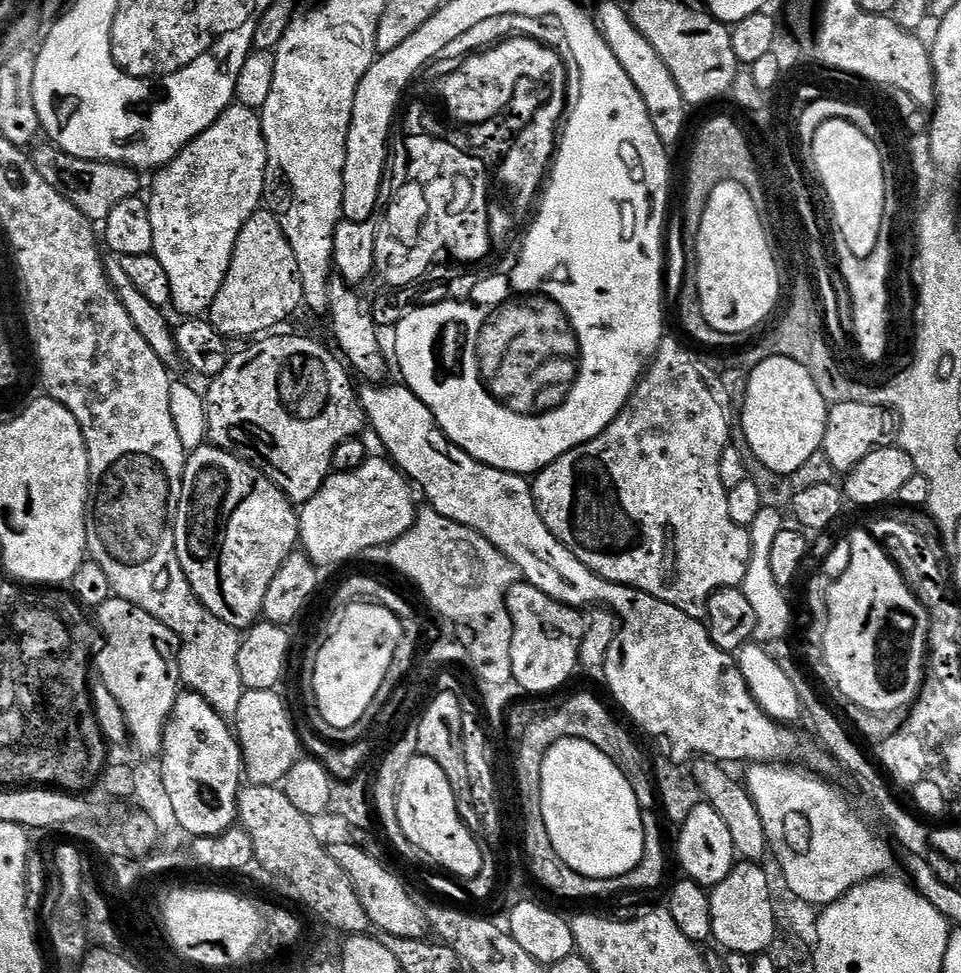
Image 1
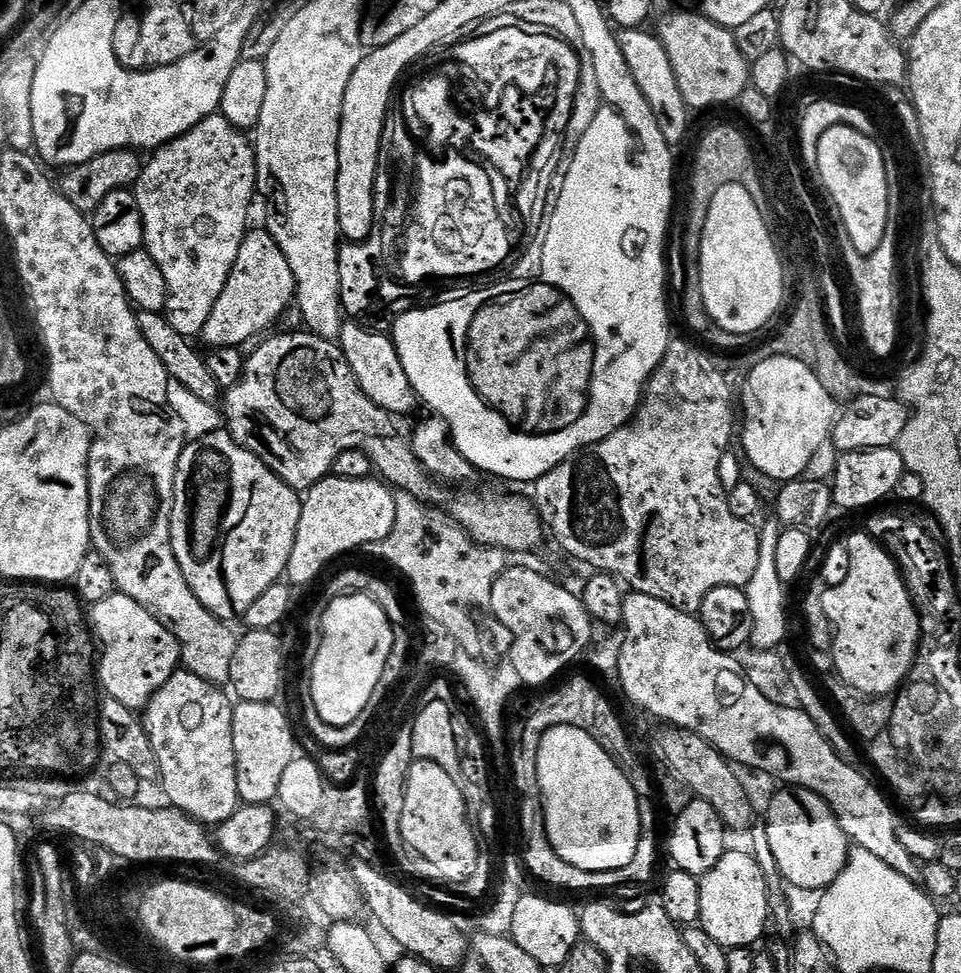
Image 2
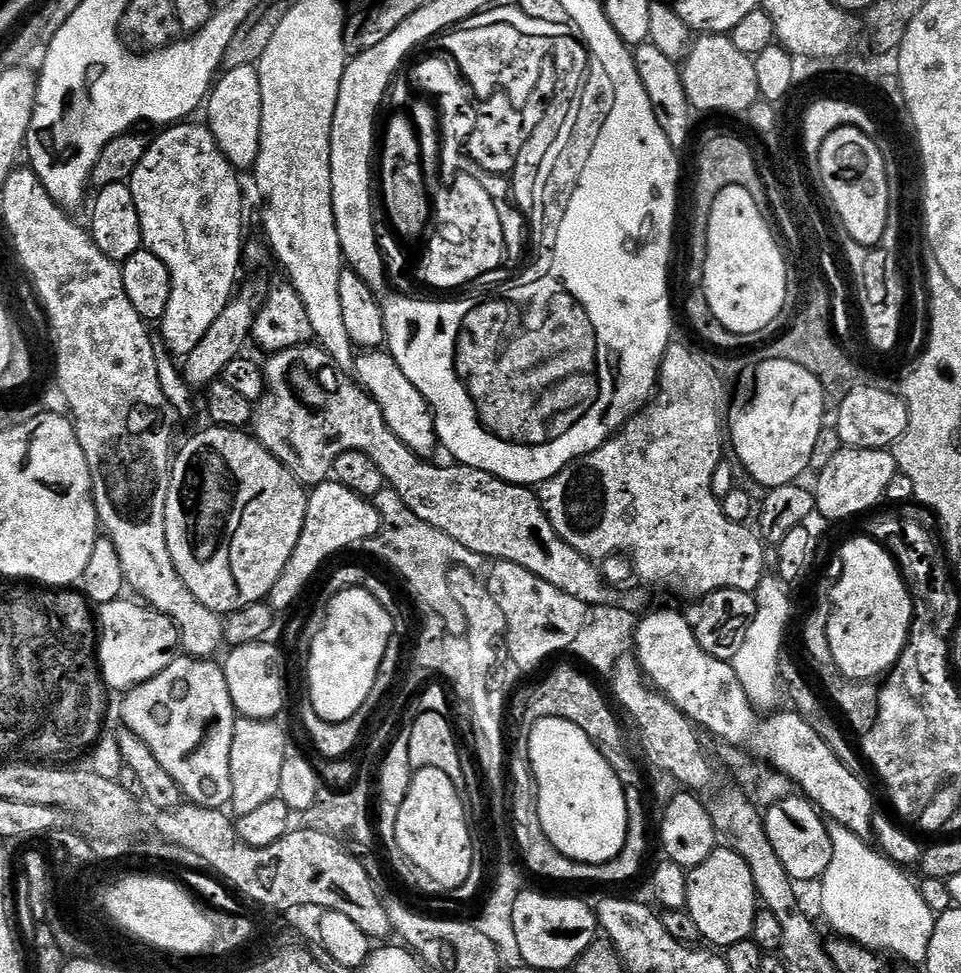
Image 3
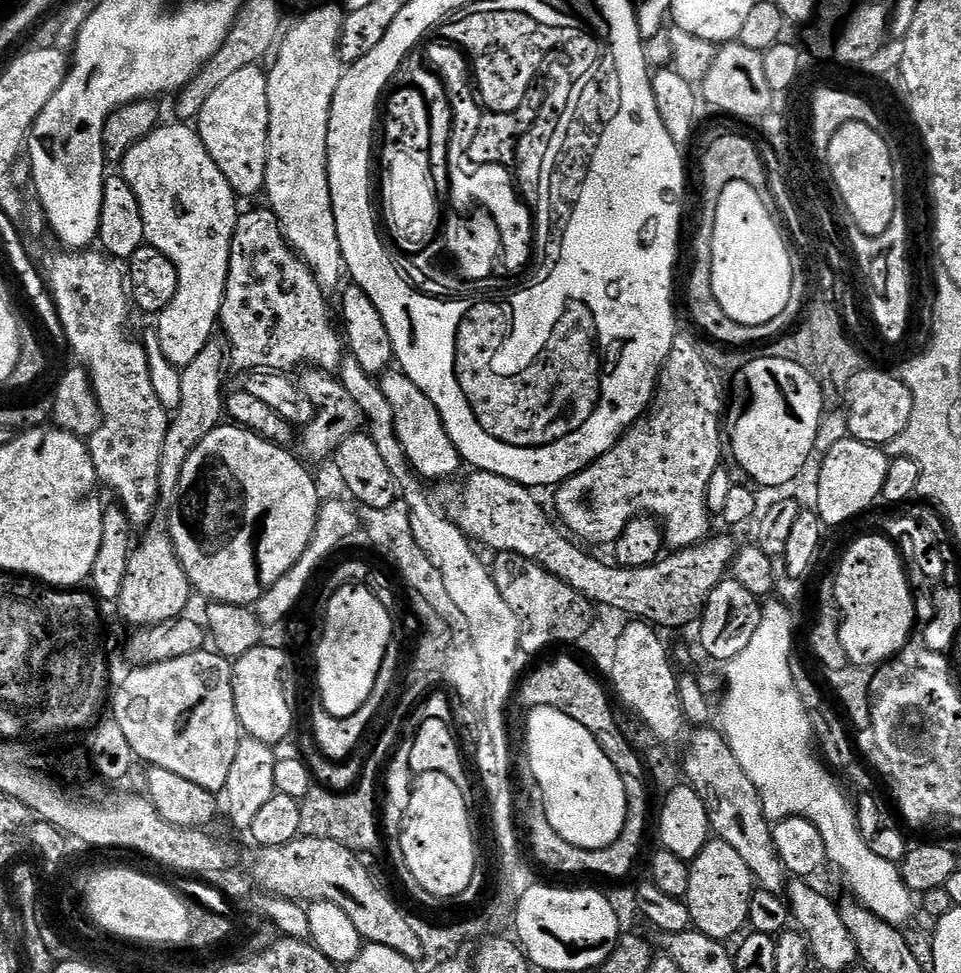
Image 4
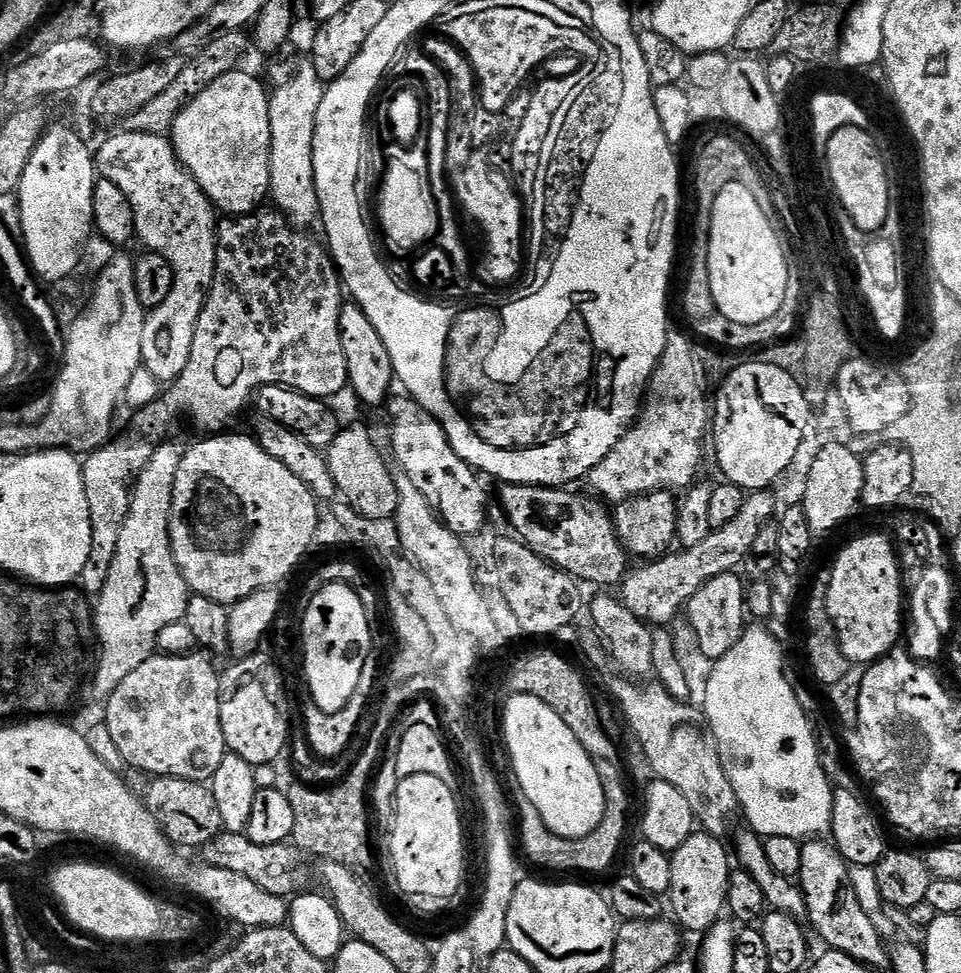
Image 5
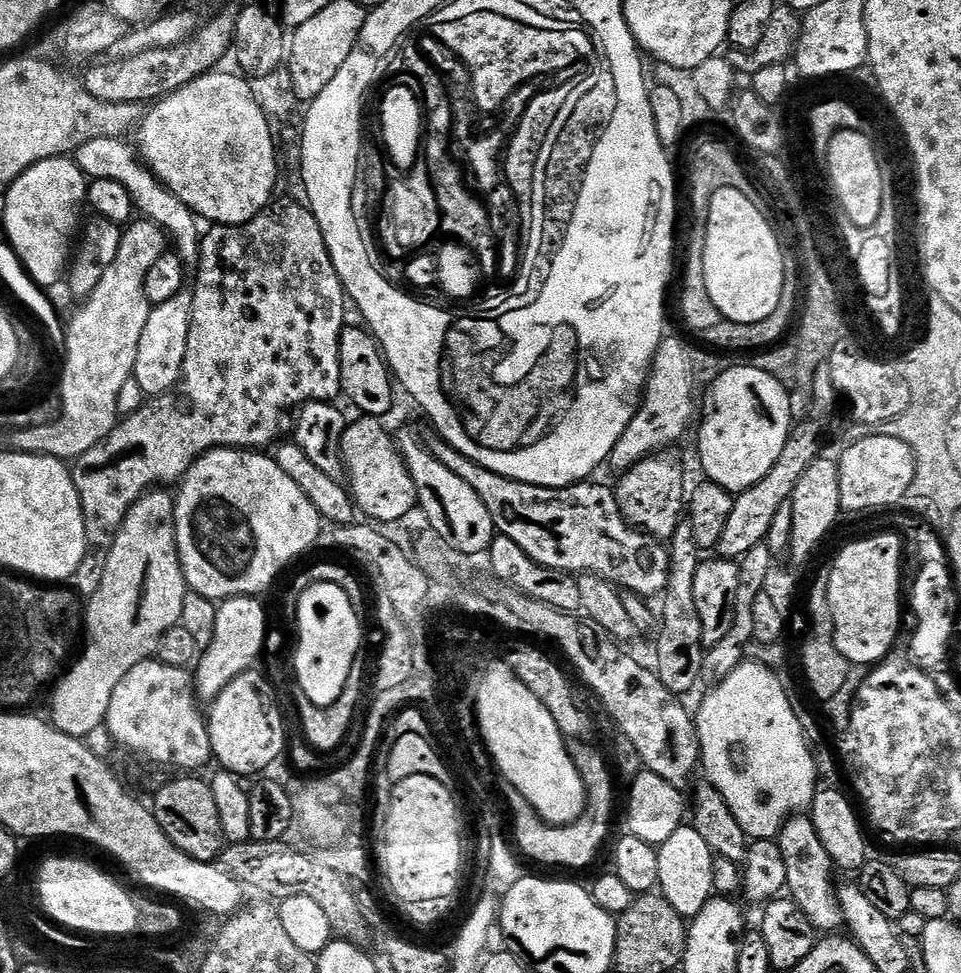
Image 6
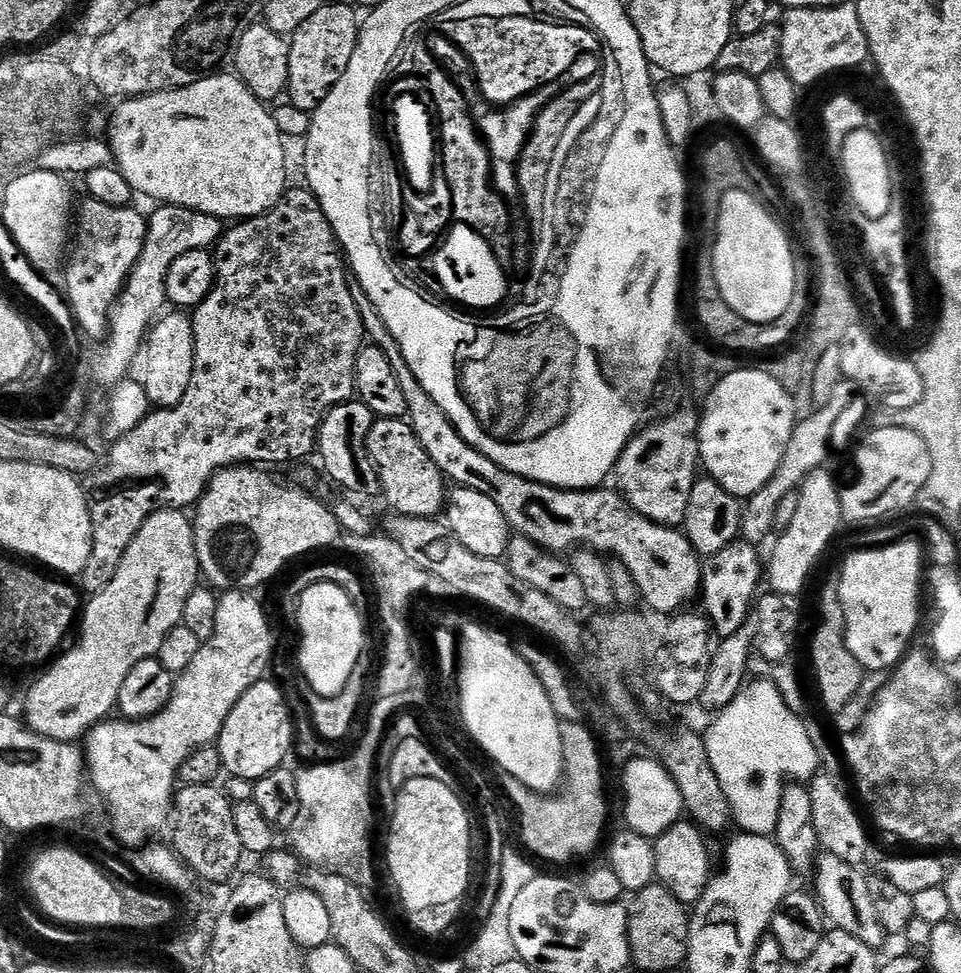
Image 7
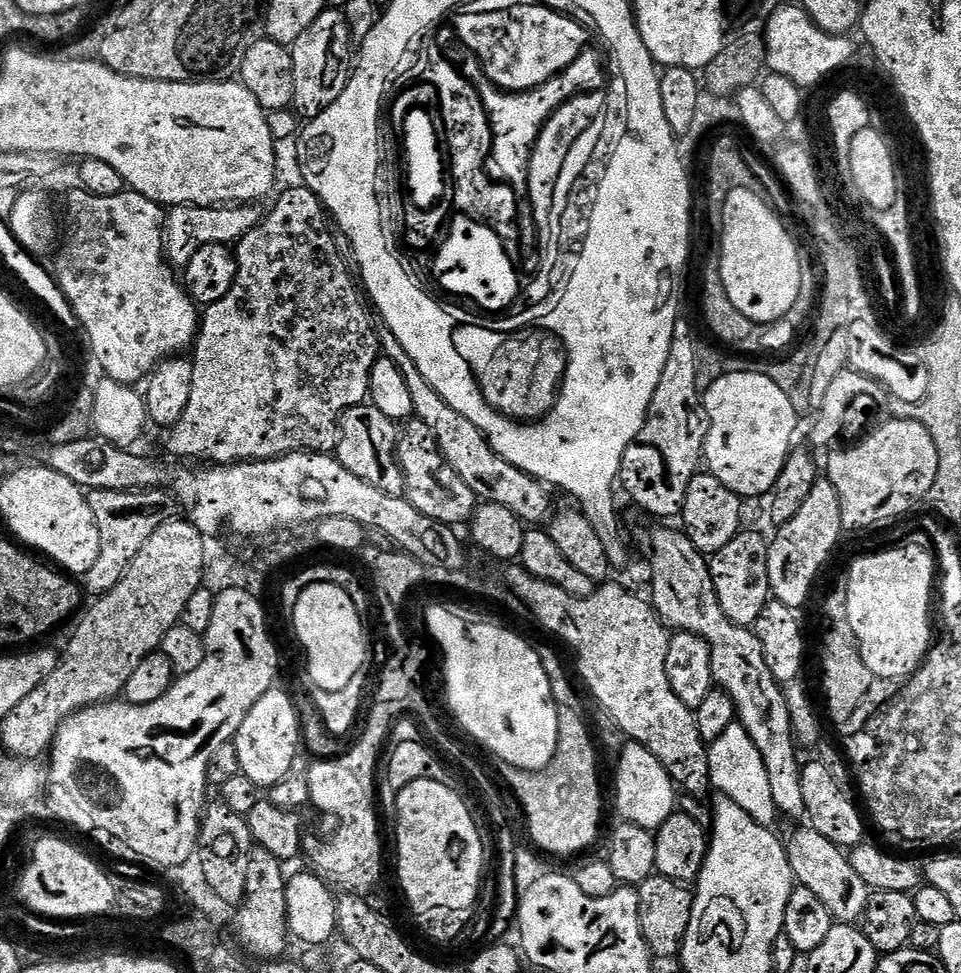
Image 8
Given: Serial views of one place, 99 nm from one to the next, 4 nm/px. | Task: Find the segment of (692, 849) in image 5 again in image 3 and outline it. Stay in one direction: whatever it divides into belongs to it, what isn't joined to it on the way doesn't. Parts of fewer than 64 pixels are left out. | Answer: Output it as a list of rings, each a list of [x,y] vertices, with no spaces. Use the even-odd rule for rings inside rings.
[[[717,846],[697,868],[688,872],[688,903],[686,910],[694,918],[701,937],[720,950],[749,939],[758,913],[758,897],[754,886],[754,874],[742,854],[733,848]]]

